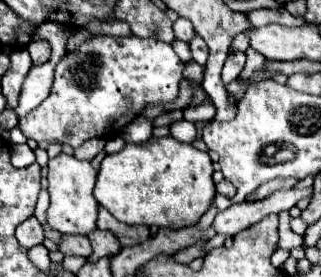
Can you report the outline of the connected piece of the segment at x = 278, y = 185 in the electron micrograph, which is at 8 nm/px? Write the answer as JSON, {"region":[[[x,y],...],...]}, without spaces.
{"region":[[[275,179],[275,181],[263,183],[259,189],[255,189],[255,191],[247,197],[247,201],[259,201],[259,199],[265,199],[265,197],[269,197],[269,195],[275,193],[275,191],[291,189],[295,183],[297,183],[295,179]]]}

